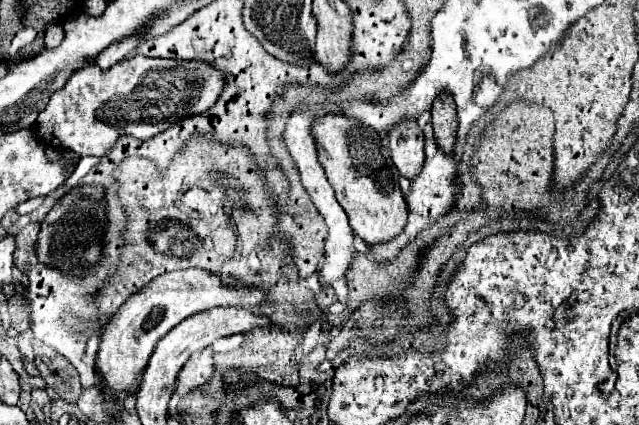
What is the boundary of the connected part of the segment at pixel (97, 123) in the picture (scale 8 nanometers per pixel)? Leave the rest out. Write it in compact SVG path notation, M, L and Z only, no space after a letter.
M137 54L131 60L119 62L109 72L101 72L93 62L81 72L75 72L69 78L69 84L65 84L65 88L61 88L61 92L57 92L57 96L49 100L49 104L37 118L37 138L41 140L41 144L49 148L73 148L73 152L81 152L81 156L103 156L111 150L111 146L117 142L121 134L133 134L139 140L149 140L155 134L177 124L181 118L207 112L217 102L221 86L223 76L219 72L213 72L209 64L177 64L177 60L153 60Z

